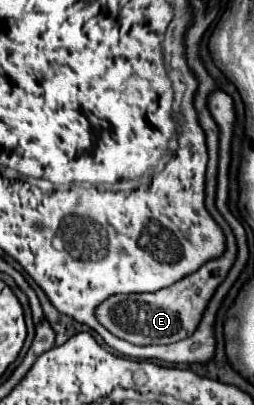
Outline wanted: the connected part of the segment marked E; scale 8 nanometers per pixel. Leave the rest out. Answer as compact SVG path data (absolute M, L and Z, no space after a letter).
M216 216L216 220L224 228L224 234L226 234L224 256L220 256L218 260L206 262L198 272L178 280L170 288L162 288L162 290L150 292L150 294L110 296L96 310L100 324L104 328L108 328L110 332L114 332L114 336L128 340L130 344L138 344L138 346L174 344L174 342L180 342L180 340L186 340L188 336L192 336L196 332L198 324L202 322L202 316L204 316L214 292L218 290L218 286L226 280L228 272L232 270L232 266L236 262L236 254L238 254L236 238L234 238L228 222L220 220L220 216Z

